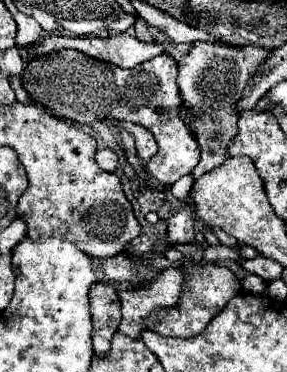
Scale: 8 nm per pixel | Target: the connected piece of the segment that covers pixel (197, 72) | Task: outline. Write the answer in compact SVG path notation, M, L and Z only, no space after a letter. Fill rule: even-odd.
M195 42L189 54L177 62L179 78L177 84L181 88L183 104L191 112L189 128L201 148L201 160L193 168L191 176L197 180L205 172L221 166L229 156L229 142L237 136L237 122L241 110L237 110L239 98L243 98L243 90L247 82L257 74L263 62L271 56L271 50L259 46L227 46L227 44L211 44L211 42Z

